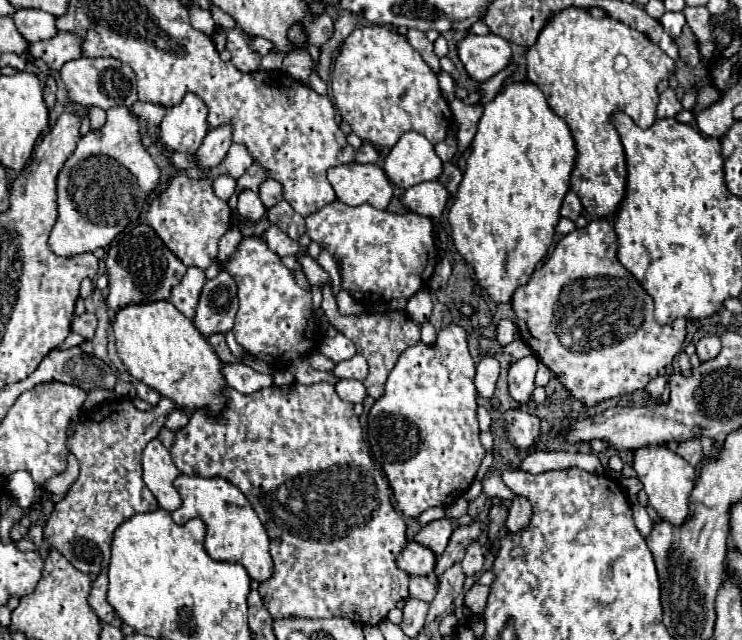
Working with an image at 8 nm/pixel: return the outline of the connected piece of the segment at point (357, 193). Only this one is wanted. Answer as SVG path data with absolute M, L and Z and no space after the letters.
M374 163L330 167L328 181L336 191L336 197L352 207L368 203L374 209L386 209L392 199L392 183Z

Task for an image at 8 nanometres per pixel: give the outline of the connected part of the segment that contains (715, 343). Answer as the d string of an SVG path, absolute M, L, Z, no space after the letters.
M706 333L698 343L696 343L696 353L700 361L714 359L720 351L720 337L716 333Z

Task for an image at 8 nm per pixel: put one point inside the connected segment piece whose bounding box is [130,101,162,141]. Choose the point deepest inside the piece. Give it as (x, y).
(152, 113)

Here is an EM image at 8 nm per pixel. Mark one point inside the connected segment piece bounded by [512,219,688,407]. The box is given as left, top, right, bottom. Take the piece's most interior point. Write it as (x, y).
(582, 313)

